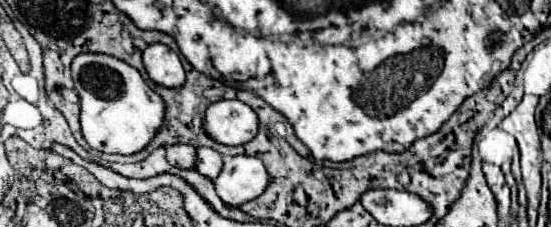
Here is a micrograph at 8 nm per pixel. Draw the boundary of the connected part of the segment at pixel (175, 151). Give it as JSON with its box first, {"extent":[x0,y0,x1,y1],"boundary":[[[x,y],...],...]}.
{"extent":[167,144,197,168],"boundary":[[[173,144],[167,146],[167,160],[177,168],[193,168],[197,162],[197,148],[189,144]]]}

